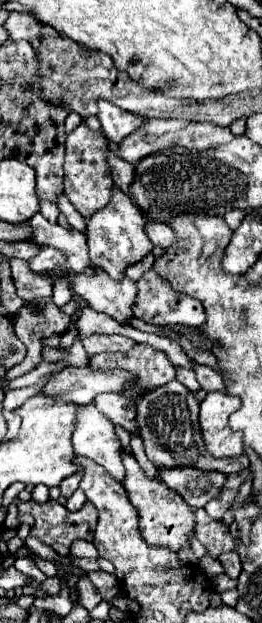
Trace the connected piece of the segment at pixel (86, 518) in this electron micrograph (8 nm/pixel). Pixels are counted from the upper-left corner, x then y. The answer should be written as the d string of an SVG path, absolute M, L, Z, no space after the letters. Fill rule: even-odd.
M29 500L29 502L19 502L19 512L27 512L35 518L35 526L31 528L31 534L37 536L41 542L45 542L47 546L51 546L59 556L69 556L71 544L75 540L93 540L93 532L97 528L97 508L89 502L83 504L81 510L77 512L69 512L63 504L59 504L57 500L47 500L43 504Z

